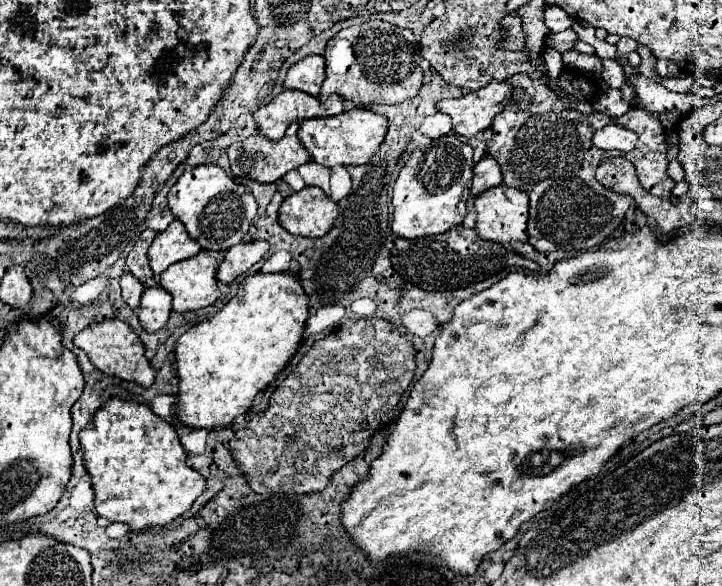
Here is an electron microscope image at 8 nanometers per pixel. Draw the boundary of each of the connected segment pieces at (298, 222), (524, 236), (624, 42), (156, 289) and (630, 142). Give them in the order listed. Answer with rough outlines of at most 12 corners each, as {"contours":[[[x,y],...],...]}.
{"contours":[[[320,187],[288,195],[280,225],[324,237],[338,205]],[[496,185],[474,197],[476,231],[528,241],[528,195]],[[622,37],[617,43],[616,60],[621,63],[635,51],[637,42]],[[164,287],[144,291],[136,315],[148,333],[166,325],[172,297]],[[617,124],[594,133],[600,149],[630,151],[638,136]]]}

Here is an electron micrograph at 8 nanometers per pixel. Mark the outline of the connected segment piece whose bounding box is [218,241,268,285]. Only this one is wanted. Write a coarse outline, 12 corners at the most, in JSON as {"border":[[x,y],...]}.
{"border":[[266,241],[238,243],[218,269],[232,283],[268,253]]}

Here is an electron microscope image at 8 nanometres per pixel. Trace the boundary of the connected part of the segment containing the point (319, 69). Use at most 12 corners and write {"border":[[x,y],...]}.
{"border":[[324,57],[302,59],[286,75],[284,87],[318,97]]}

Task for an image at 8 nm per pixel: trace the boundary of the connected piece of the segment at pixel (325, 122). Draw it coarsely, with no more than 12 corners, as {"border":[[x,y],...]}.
{"border":[[352,107],[300,123],[324,167],[364,165],[388,131],[384,115]]}

